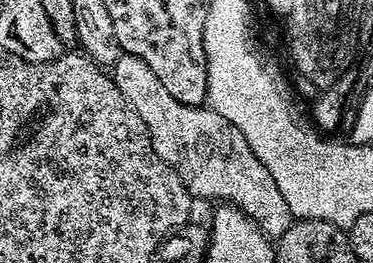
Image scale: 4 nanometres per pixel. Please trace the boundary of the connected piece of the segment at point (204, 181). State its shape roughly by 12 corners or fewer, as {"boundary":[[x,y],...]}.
{"boundary":[[121,55],[119,94],[190,196],[239,209],[270,238],[291,213],[223,114],[171,98]]}

